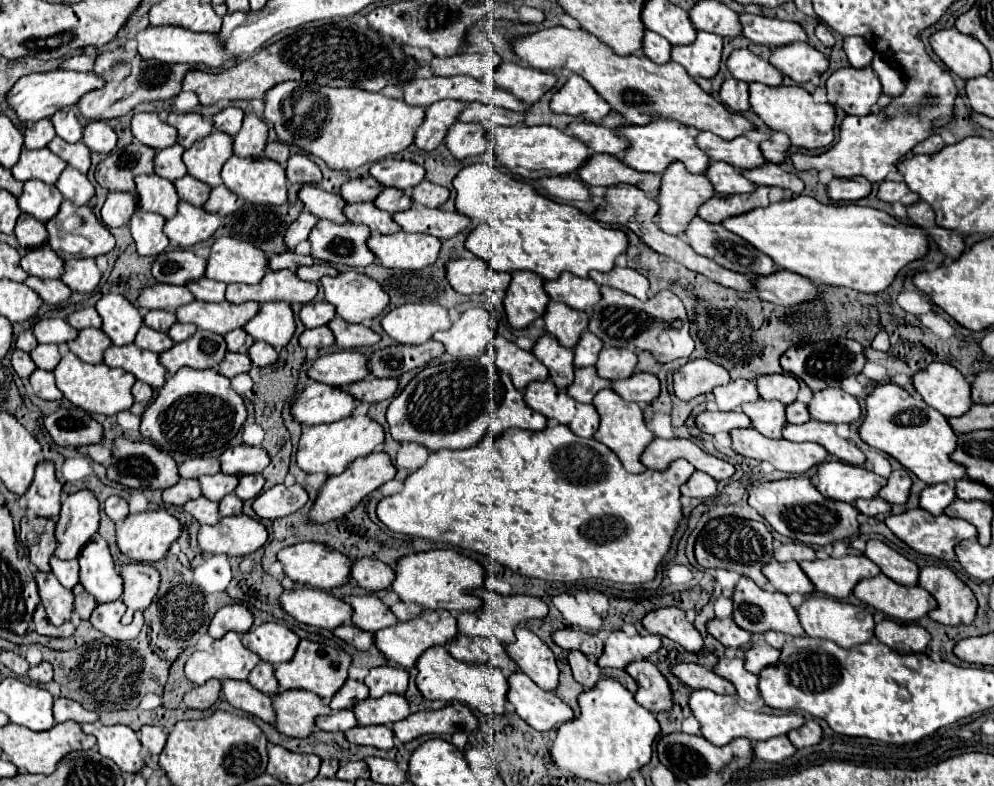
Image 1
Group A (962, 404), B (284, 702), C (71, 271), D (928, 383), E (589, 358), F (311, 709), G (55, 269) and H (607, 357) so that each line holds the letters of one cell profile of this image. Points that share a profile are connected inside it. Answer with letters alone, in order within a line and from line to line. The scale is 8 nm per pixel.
A D
B F
C
E
G
H

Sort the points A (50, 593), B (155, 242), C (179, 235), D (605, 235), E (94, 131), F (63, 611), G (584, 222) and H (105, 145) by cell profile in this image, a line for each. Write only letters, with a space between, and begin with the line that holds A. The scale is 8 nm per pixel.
A F
B
C
D G
E H

